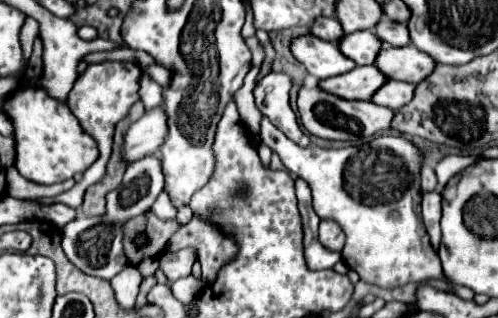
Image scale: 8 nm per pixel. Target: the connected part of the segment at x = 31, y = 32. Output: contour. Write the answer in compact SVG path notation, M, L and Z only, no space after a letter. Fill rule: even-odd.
M27 17L23 28L21 28L21 32L19 34L20 42L23 44L23 52L27 52L27 58L31 56L33 43L36 37L39 36L39 24L33 19Z

